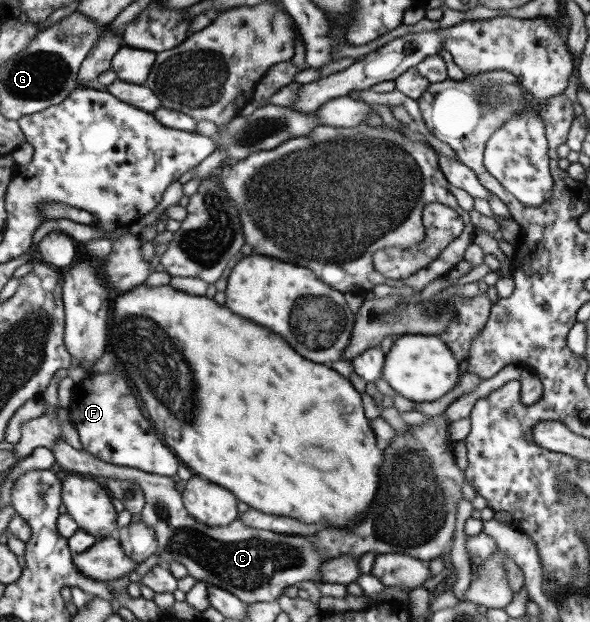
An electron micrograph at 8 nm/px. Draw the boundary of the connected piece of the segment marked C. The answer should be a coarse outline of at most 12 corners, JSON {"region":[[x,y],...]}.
{"region":[[61,438],[69,473],[127,480],[158,565],[245,603],[317,581],[310,537],[207,527],[170,477],[105,463]]}

